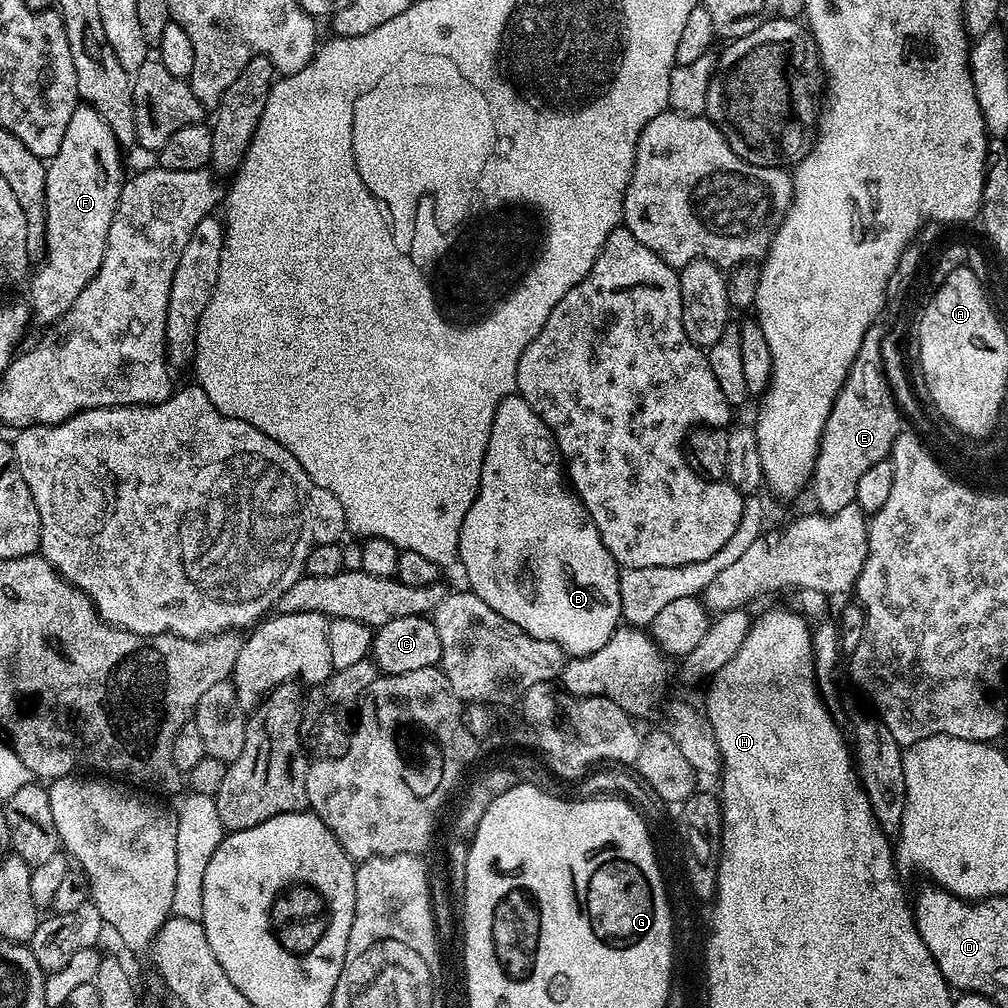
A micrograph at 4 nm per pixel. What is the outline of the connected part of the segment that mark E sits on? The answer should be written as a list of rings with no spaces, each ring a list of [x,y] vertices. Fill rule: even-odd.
[[[873,326],[862,338],[862,346],[850,366],[844,388],[838,394],[824,427],[820,453],[816,456],[810,481],[810,492],[812,488],[812,496],[821,513],[831,514],[856,503],[856,491],[862,474],[866,474],[874,462],[891,457],[896,437],[902,431],[902,413],[896,406],[892,388],[884,373],[884,334],[883,327]]]

